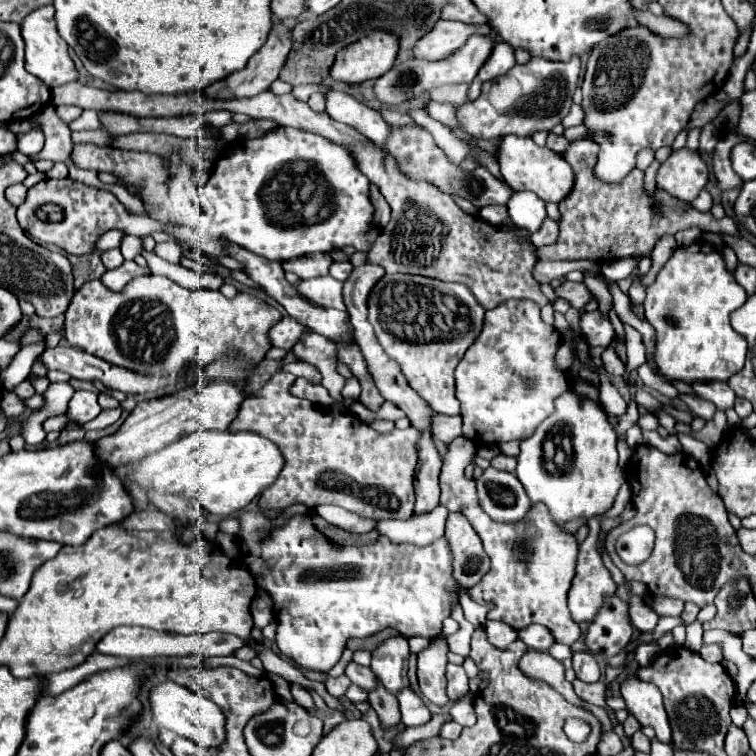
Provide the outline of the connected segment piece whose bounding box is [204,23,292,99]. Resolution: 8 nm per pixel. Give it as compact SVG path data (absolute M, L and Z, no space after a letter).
M274 23L272 25L272 31L268 35L268 41L264 43L264 47L260 51L256 51L250 59L248 59L248 65L242 69L242 71L236 71L232 75L228 75L226 79L220 79L216 83L212 83L204 95L208 97L218 97L218 99L232 99L232 97L254 97L262 91L266 91L276 79L278 79L278 73L280 69L284 67L286 63L286 57L290 53L290 47L292 47L292 35L290 35L290 29L288 25L284 23Z

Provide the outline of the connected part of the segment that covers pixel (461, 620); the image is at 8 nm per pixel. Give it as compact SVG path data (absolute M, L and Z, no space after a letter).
M460 604L454 605L452 609L450 616L458 622L460 628L456 633L446 637L449 650L463 657L467 657L470 652L471 637L476 628L464 618Z

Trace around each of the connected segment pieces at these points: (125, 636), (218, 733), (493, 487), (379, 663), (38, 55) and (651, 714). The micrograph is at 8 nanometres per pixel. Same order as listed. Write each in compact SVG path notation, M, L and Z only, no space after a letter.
M116 627L108 631L102 641L98 641L96 651L114 657L158 657L158 655L202 655L202 657L216 657L216 655L234 655L236 649L244 647L244 641L236 635L226 633L210 633L210 635L164 635L158 631L150 631L144 627Z
M174 681L156 685L150 693L150 705L152 705L152 715L154 715L156 725L194 741L198 747L220 747L226 741L224 713L212 701L204 699L202 695L198 695L186 687L176 685Z
M488 467L478 479L480 507L498 523L520 523L528 509L530 499L514 473Z
M394 637L384 641L378 649L372 651L372 671L380 683L392 695L398 695L402 687L408 687L408 639Z
M52 5L40 7L40 9L32 11L30 15L26 15L26 19L22 21L22 37L26 43L26 71L28 73L36 75L40 81L44 81L52 89L78 79L78 71L74 67L74 61L68 55L68 45L56 31Z
M634 675L624 681L622 697L628 705L628 711L640 721L642 727L652 727L662 743L672 743L672 729L658 687L654 687L652 683L644 683Z

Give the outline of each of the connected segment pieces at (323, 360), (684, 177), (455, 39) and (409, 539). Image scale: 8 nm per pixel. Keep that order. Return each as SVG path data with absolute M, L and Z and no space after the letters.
M304 329L304 333L300 335L300 339L292 351L298 359L308 361L316 369L322 371L322 385L334 399L331 409L346 411L344 398L341 395L346 379L336 373L336 361L334 361L336 349L332 347L332 343L326 337L320 337L318 333L314 333L312 329Z
M678 149L658 169L656 187L674 195L676 199L690 203L700 189L708 183L708 169L698 151Z
M438 21L428 35L418 39L418 43L412 49L414 57L428 59L428 61L444 59L446 55L460 49L472 33L490 35L490 27L488 25L474 27L474 25L456 23L456 21Z
M438 505L430 513L412 515L408 521L382 521L376 531L390 537L396 543L414 543L414 545L430 545L434 539L444 535L444 523L448 517L448 509Z

